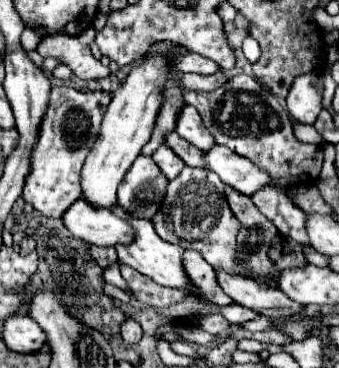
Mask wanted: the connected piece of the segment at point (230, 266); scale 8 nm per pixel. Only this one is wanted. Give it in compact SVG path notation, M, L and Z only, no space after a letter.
M185 166L181 176L169 182L169 192L165 196L165 202L161 210L153 218L153 226L157 234L181 248L191 248L201 252L201 256L215 268L225 270L229 274L243 274L247 278L257 278L253 270L241 266L235 260L237 252L237 234L241 230L241 224L231 214L231 208L223 194L223 182L219 176L207 168L189 168Z

